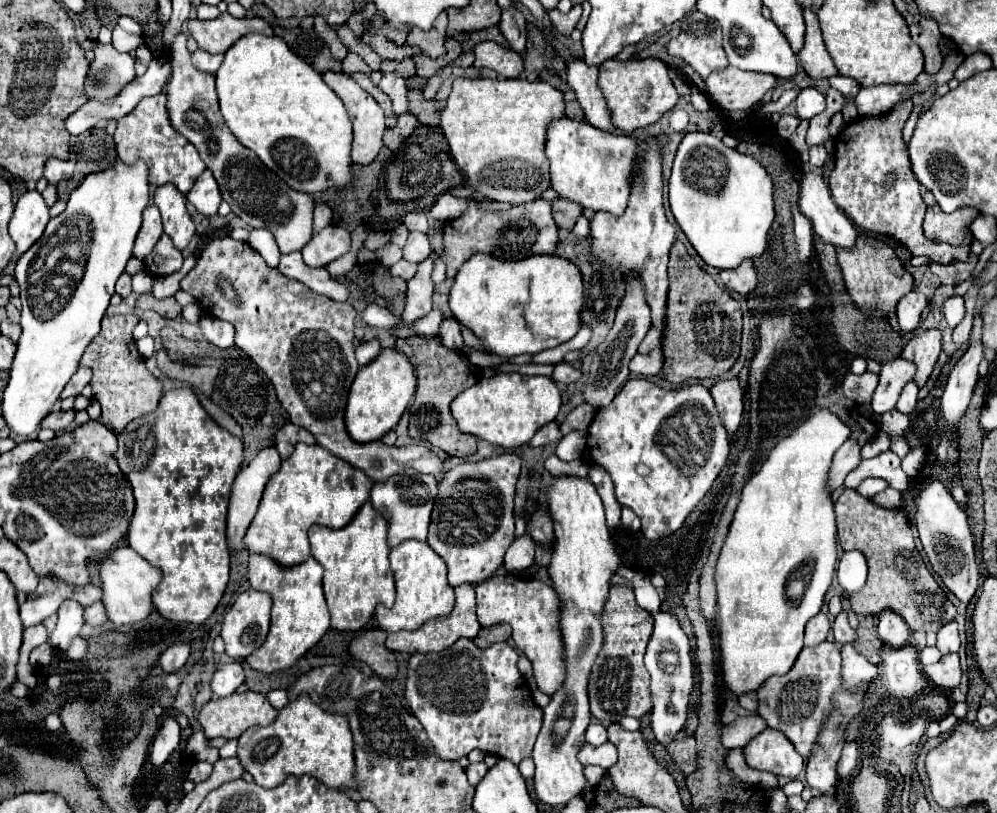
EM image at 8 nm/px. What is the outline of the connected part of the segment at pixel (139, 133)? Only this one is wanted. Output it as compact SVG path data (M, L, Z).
M160 92L158 96L142 98L142 102L138 102L138 106L130 114L122 116L118 120L114 142L116 142L118 158L122 162L134 162L134 160L142 158L148 164L148 168L150 168L148 180L154 186L162 186L162 184L170 182L182 194L188 194L188 190L194 186L196 178L206 170L196 148L174 130L170 118L168 118L166 92Z

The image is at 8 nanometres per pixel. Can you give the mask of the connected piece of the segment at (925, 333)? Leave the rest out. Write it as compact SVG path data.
M928 328L928 330L918 330L910 342L906 344L906 348L902 350L902 358L916 362L918 370L916 370L916 384L924 386L936 360L940 354L942 346L942 332L940 328Z

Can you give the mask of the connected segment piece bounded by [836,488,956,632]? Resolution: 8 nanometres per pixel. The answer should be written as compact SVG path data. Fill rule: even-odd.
M850 488L838 496L836 514L842 550L860 550L868 560L868 582L864 590L850 596L852 610L856 614L876 616L884 610L892 610L906 620L912 632L938 632L944 624L954 620L956 608L932 578L920 552L916 550L904 510L880 508Z

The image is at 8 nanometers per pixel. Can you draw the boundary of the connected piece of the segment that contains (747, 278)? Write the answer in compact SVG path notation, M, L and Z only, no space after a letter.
M752 260L742 262L742 266L736 266L734 270L722 270L718 276L726 288L738 292L740 296L748 296L756 286L756 272Z

